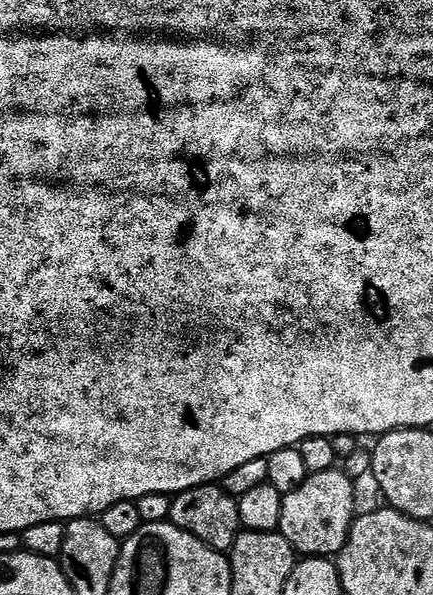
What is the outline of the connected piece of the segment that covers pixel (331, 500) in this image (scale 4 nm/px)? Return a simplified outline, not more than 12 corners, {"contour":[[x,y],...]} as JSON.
{"contour":[[341,469],[283,496],[279,531],[303,557],[347,542],[356,484]]}

